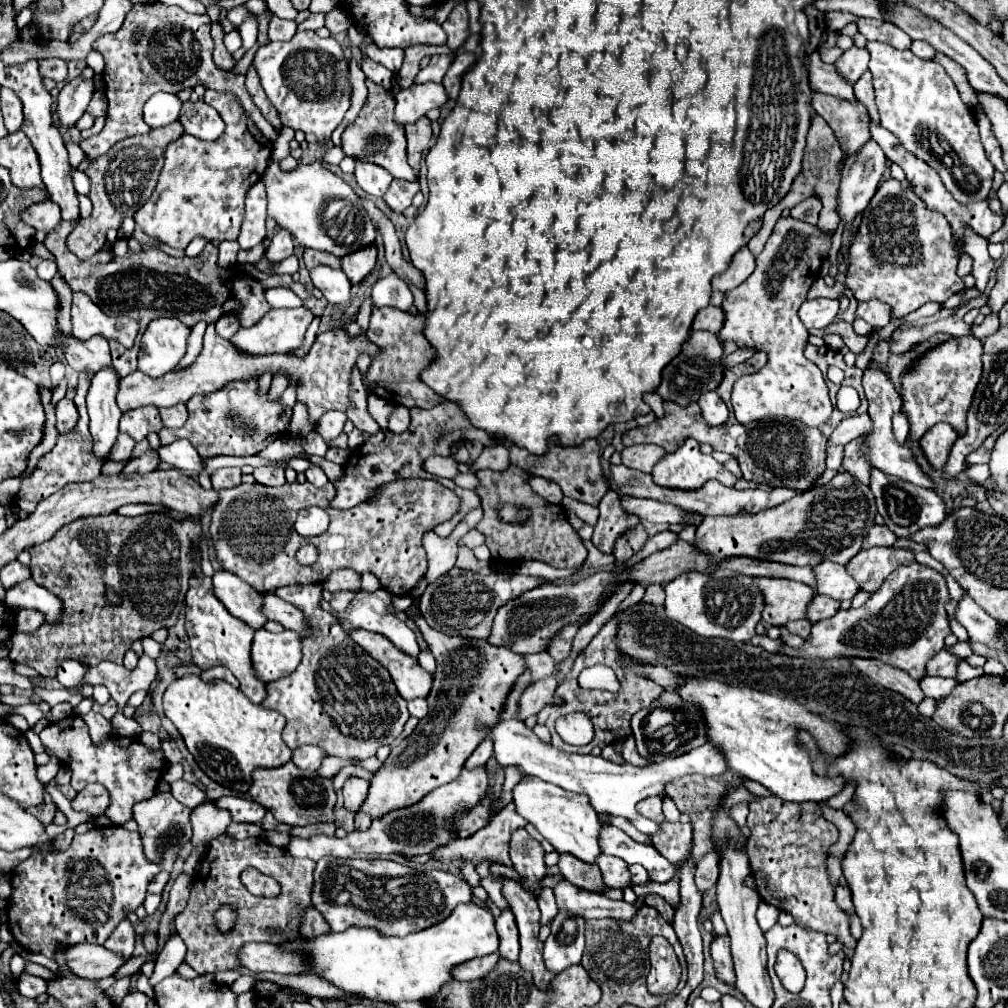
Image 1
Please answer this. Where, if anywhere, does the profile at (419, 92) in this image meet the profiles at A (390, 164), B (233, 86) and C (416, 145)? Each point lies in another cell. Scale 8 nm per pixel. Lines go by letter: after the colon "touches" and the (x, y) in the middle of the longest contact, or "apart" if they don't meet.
A: touches (393, 114)
B: apart
C: touches (415, 121)

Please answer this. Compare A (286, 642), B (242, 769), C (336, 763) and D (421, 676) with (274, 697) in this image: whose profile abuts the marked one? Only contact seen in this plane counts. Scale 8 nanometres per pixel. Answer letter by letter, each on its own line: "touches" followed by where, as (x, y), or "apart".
A: touches (295, 667)
B: touches (283, 727)
C: touches (336, 756)
D: touches (379, 664)

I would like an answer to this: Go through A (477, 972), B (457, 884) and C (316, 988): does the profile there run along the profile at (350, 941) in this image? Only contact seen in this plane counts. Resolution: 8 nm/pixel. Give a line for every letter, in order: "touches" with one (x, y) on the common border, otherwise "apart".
A: touches (470, 960)
B: touches (405, 933)
C: touches (328, 982)

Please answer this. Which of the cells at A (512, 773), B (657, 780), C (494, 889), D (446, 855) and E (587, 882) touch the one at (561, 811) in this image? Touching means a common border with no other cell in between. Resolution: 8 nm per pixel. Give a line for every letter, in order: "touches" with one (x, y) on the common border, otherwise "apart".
A: touches (513, 788)
B: touches (564, 789)
C: apart
D: touches (518, 812)
E: touches (577, 857)

